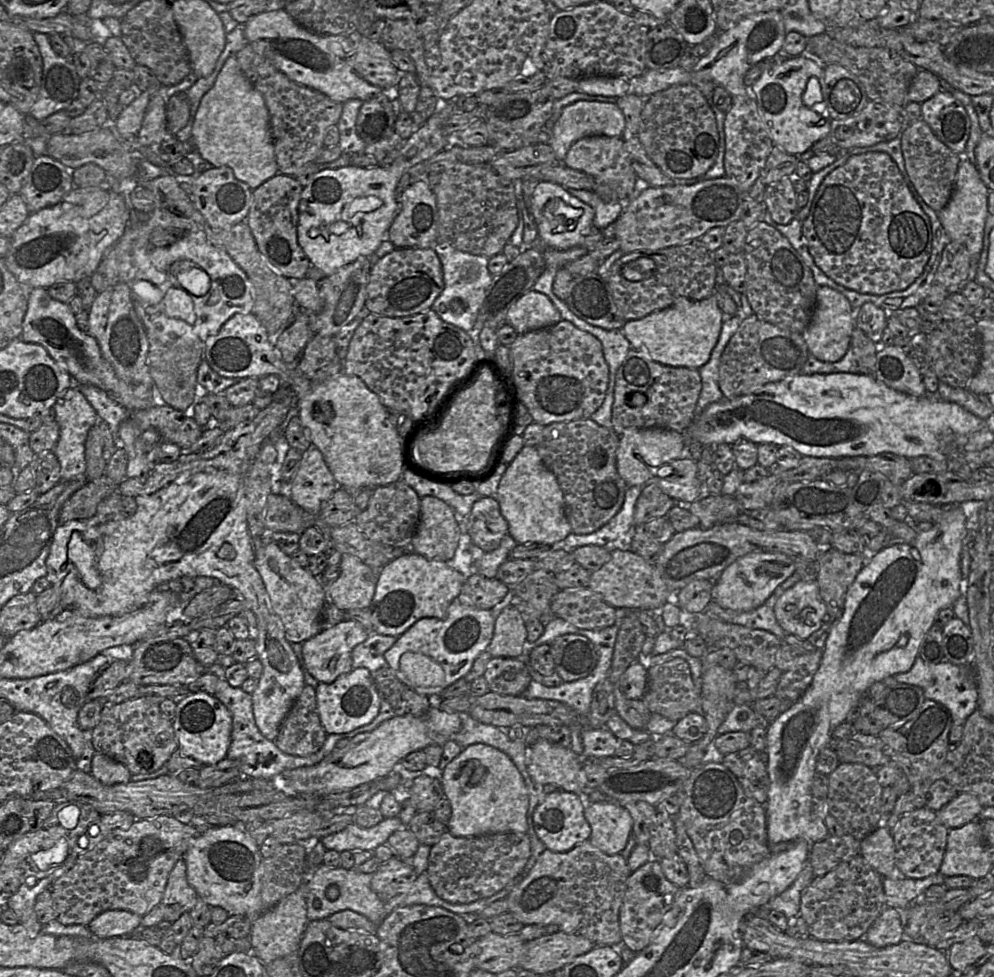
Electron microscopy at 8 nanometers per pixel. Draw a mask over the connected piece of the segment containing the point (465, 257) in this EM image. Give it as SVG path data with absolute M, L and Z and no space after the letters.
M444 242L437 243L433 249L442 265L444 289L433 302L431 309L444 322L469 332L475 324L486 290L492 281L492 274L488 269L490 258L458 250Z

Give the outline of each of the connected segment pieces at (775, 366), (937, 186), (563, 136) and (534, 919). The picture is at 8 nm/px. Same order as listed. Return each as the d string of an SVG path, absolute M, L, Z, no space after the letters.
M753 314L741 322L720 359L719 387L726 399L748 395L763 385L801 373L808 356L801 333L780 328Z
M922 119L909 122L900 135L901 150L909 179L926 205L938 213L952 197L961 156L941 142Z
M580 100L563 109L559 119L555 122L551 130L549 144L556 157L559 160L564 160L572 144L579 139L595 135L621 137L624 130L625 117L615 103Z
M590 839L578 844L573 849L567 852L553 852L549 849L545 849L537 858L534 866L531 868L528 875L510 892L510 894L506 897L508 903L508 909L510 913L512 913L524 926L525 925L541 925L548 926L550 924L557 925L559 930L573 935L580 935L592 943L595 946L617 946L622 943L622 936L620 932L620 924L619 924L619 914L620 907L622 905L624 892L626 889L627 880L632 872L628 867L627 860L624 859L620 854L616 855L607 855L595 847Z

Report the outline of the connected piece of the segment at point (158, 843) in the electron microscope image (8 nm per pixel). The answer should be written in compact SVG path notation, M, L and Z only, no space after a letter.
M170 816L136 819L127 829L111 831L92 850L79 856L74 866L52 884L50 890L57 913L56 920L63 925L87 926L106 910L125 910L141 917L148 914L160 905L170 872L199 835L187 822Z

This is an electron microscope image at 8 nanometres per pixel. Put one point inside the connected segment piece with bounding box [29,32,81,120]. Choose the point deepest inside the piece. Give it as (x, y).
(60, 82)

